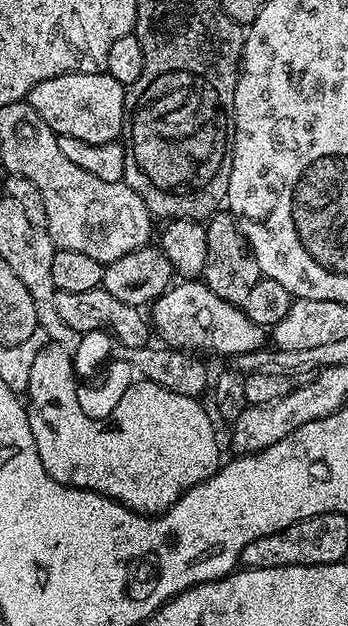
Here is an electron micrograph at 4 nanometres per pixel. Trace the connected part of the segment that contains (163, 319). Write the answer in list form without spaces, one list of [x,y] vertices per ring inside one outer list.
[[[184,279],[173,284],[153,301],[150,305],[150,311],[152,311],[152,317],[150,313],[150,325],[155,336],[157,333],[164,340],[161,342],[170,349],[189,349],[192,351],[200,351],[196,349],[213,349],[214,352],[225,353],[228,359],[232,359],[235,358],[237,353],[254,353],[265,348],[266,345],[265,326],[251,321],[244,314],[241,306],[226,303],[226,299],[218,299],[218,295],[214,295],[214,291],[210,291],[210,287],[200,279]]]

